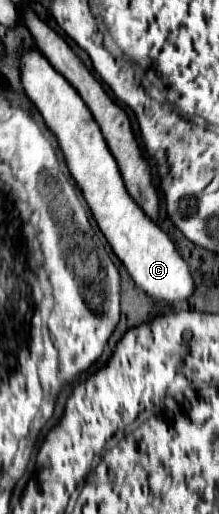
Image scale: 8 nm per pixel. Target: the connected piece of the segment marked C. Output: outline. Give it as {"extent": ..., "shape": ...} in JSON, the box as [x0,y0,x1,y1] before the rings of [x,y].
{"extent":[21,51,193,301],"shape":[[[25,51],[21,57],[21,77],[29,99],[43,115],[47,127],[55,133],[67,167],[79,185],[101,233],[107,237],[115,255],[127,267],[135,283],[149,295],[161,301],[181,301],[193,293],[193,277],[187,263],[177,253],[173,241],[129,199],[119,167],[99,131],[91,111],[73,89],[73,85],[53,69],[53,65],[35,51]]]}

